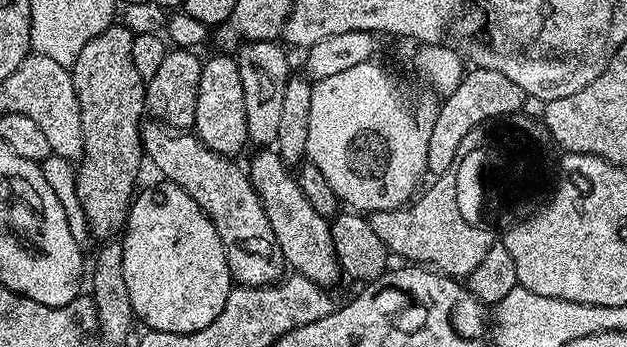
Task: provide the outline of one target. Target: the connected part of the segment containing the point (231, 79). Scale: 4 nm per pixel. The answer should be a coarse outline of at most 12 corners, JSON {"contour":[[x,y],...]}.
{"contour":[[234,55],[203,60],[193,132],[235,158],[248,147]]}

